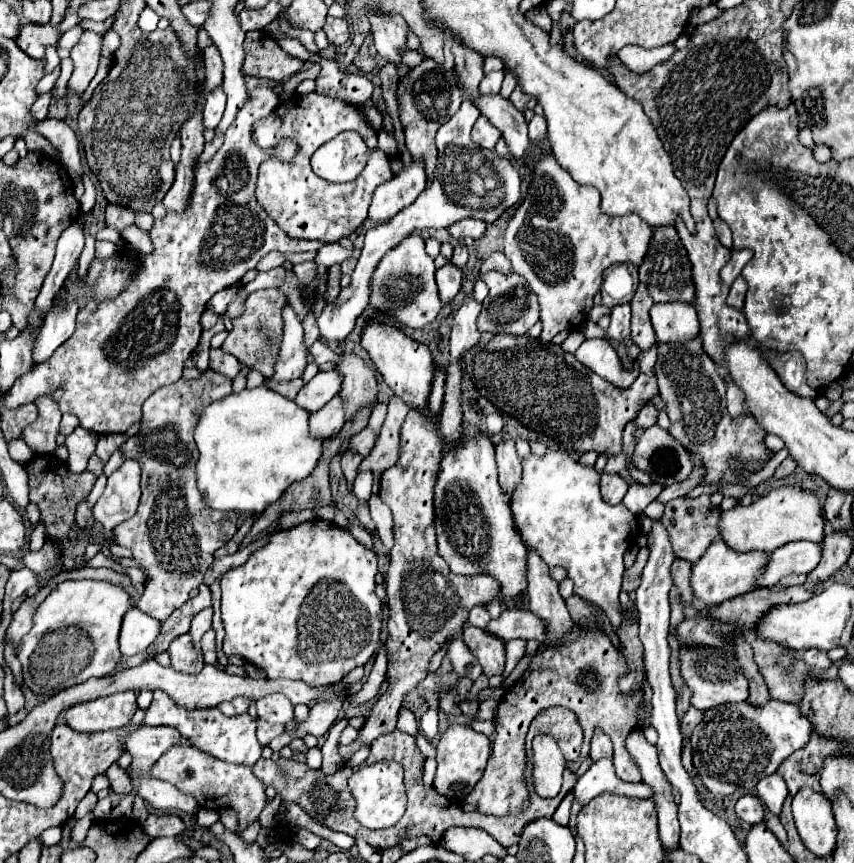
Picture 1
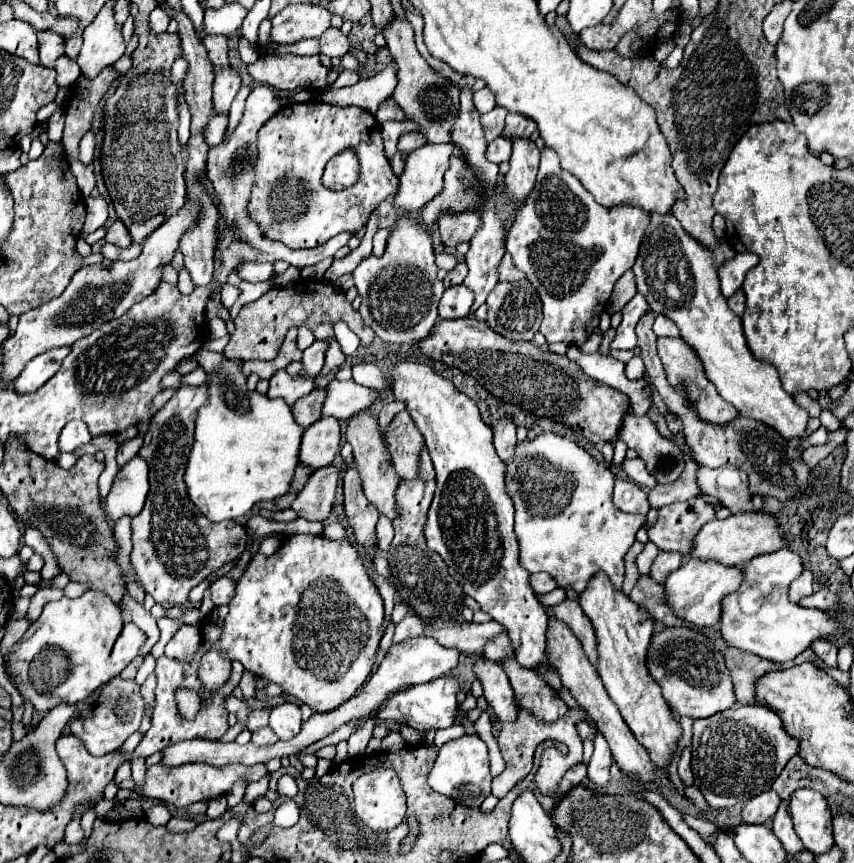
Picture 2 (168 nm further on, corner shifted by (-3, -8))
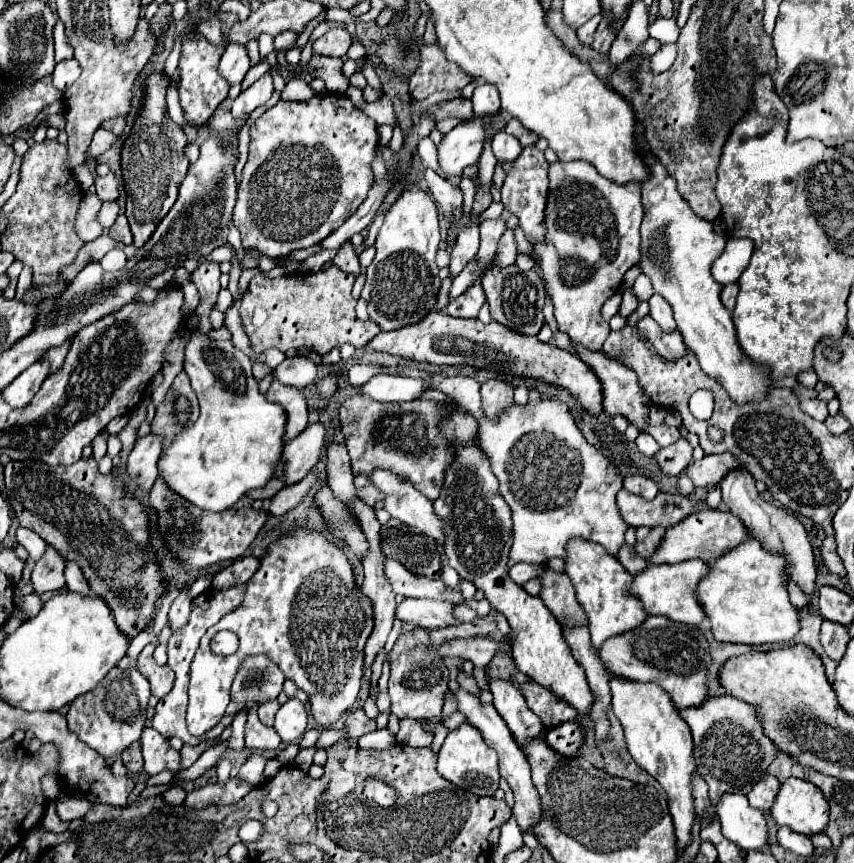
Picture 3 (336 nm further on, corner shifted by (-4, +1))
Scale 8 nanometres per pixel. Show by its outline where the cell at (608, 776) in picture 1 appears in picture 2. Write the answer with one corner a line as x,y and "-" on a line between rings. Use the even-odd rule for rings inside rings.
599,730
593,738
593,744
595,744
595,750
593,750
593,756
589,762
589,780
601,788
601,786
609,784
609,768
613,764
613,756
605,742
605,736

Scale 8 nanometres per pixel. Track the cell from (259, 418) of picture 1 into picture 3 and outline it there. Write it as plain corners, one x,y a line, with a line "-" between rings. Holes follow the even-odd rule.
194,331
186,343
186,359
184,371
192,381
192,389
198,395
200,417
198,421
180,433
178,439
172,441
172,447
160,457
158,471
164,477
166,485
180,493
186,501
198,505
206,511
226,511
238,503
242,495
250,489
264,487
274,471
278,461
282,459
284,433
286,433
286,411
280,403
268,401
256,387
256,379
252,377
250,359
232,345
232,341
212,341
204,333

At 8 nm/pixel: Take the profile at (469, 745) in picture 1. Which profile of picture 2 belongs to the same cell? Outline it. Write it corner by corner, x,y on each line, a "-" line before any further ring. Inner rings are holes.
461,736
439,748
439,756
429,772
429,786
439,794
445,794
463,806
481,806
483,800
491,794
491,772
489,772
489,750
487,744
477,736

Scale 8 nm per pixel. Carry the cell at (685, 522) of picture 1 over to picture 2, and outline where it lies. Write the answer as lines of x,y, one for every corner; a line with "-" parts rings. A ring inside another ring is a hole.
697,496
681,504
663,506
657,514
655,524
649,526
649,520
645,518
643,526
647,528
649,540
657,544
659,550
679,552
685,556
693,546
697,530
701,530
703,524
707,524
713,518
715,518
713,502
703,496

